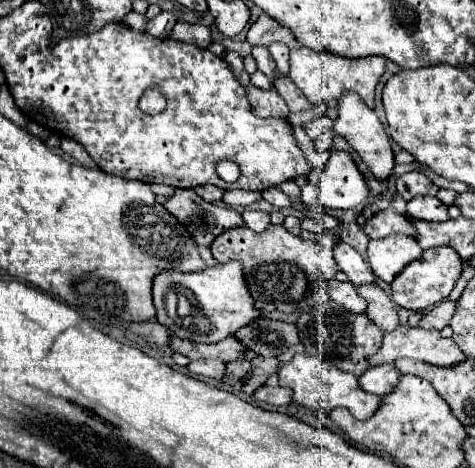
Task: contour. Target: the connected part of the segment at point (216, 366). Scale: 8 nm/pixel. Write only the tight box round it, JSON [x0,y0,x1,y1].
[188,359,226,379]

